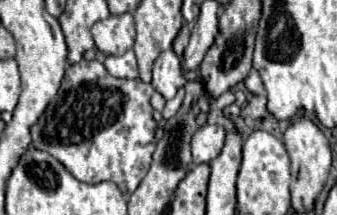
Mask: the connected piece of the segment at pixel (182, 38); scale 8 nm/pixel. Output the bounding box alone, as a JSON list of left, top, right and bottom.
[173,24,189,56]

